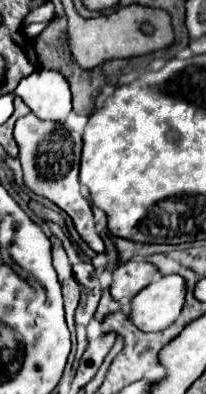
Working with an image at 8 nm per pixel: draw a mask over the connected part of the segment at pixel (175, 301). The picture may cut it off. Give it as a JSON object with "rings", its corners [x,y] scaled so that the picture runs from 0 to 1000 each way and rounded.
{"rings":[[[869,695],[782,701],[646,756],[636,766],[646,822],[694,843],[801,838],[879,797],[898,746],[908,731],[888,701]]]}

